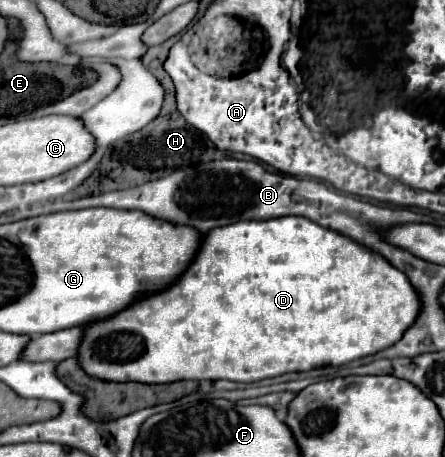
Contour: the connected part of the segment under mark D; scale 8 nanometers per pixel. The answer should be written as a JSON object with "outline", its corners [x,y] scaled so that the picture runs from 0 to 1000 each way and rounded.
{"outline":[[[679,473],[557,481],[557,486],[481,499],[481,508],[463,512],[449,538],[449,551],[436,565],[436,578],[427,578],[427,586],[404,604],[404,613],[391,626],[373,630],[373,639],[319,652],[243,700],[189,713],[193,735],[184,744],[175,788],[193,810],[193,818],[225,832],[256,832],[256,836],[297,832],[297,836],[324,836],[324,840],[373,840],[396,832],[494,832],[494,827],[530,832],[530,836],[575,836],[575,832],[629,823],[643,814],[692,814],[701,805],[724,805],[724,801],[769,801],[791,788],[836,779],[858,761],[876,761],[881,753],[890,753],[908,735],[912,718],[921,718],[921,709],[939,700],[944,683],[948,683],[948,656],[935,630],[921,621],[917,604],[894,586],[885,586],[876,573],[867,573],[867,565],[858,565],[849,551],[813,534],[800,534],[800,525],[787,525],[764,508],[733,503],[719,490],[706,490],[701,481],[688,481]]]}

